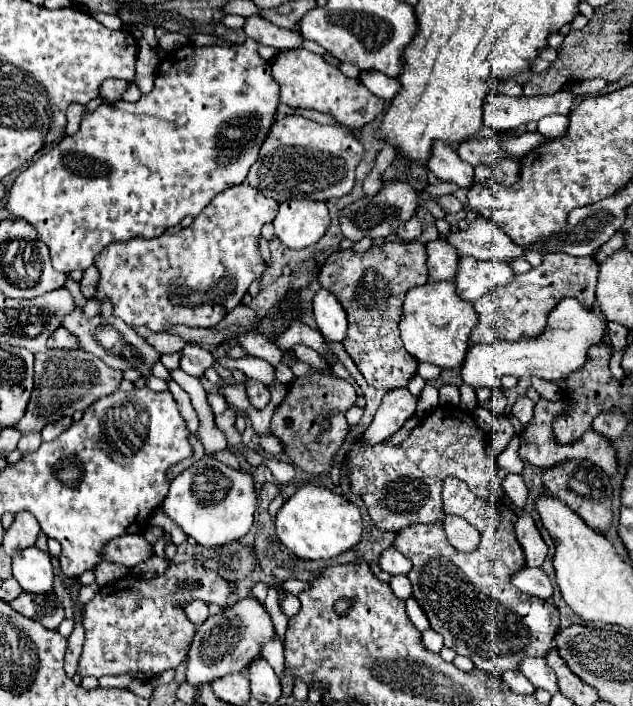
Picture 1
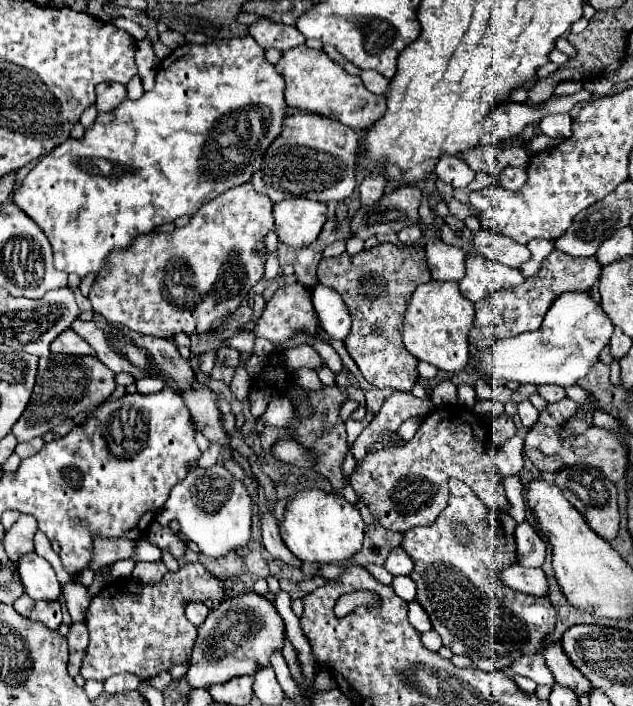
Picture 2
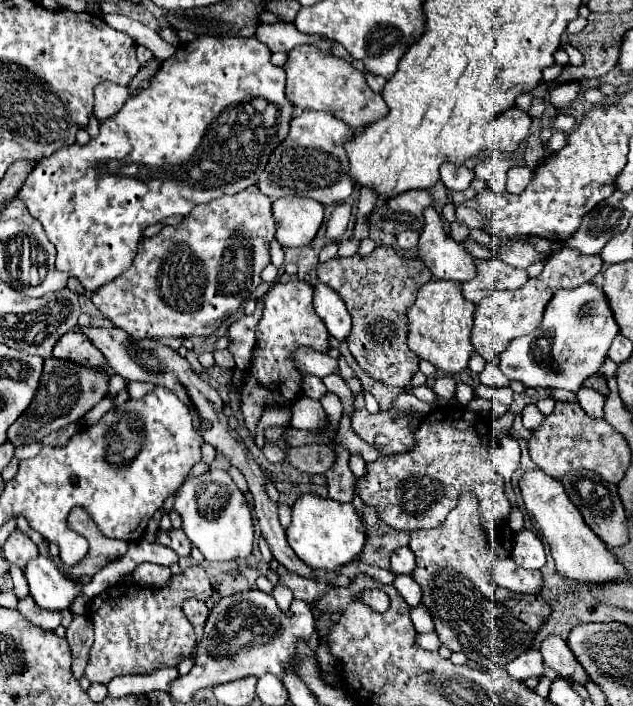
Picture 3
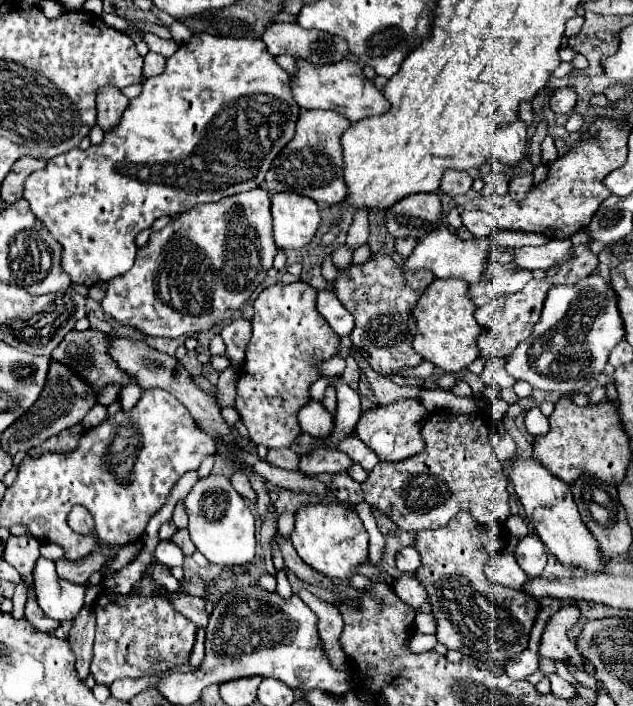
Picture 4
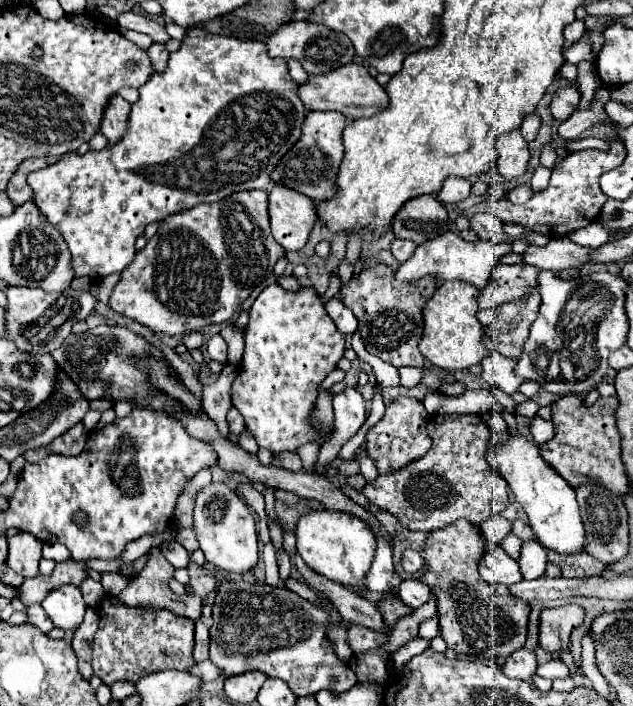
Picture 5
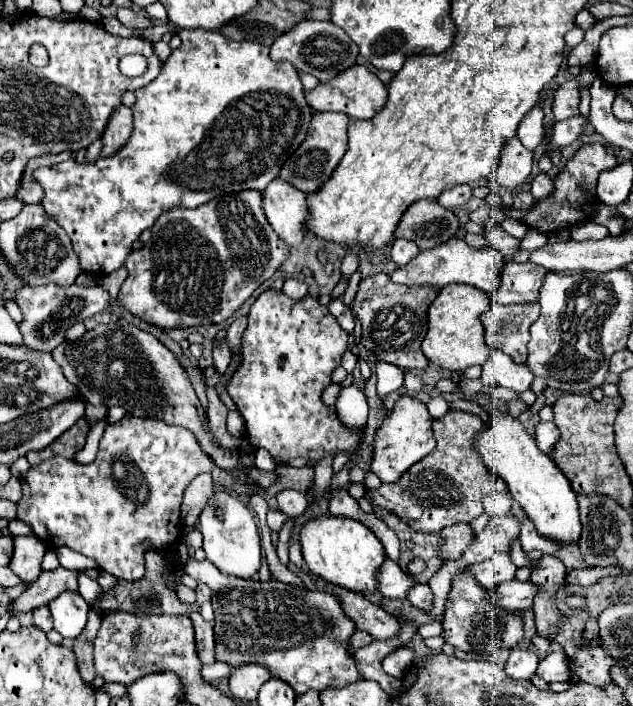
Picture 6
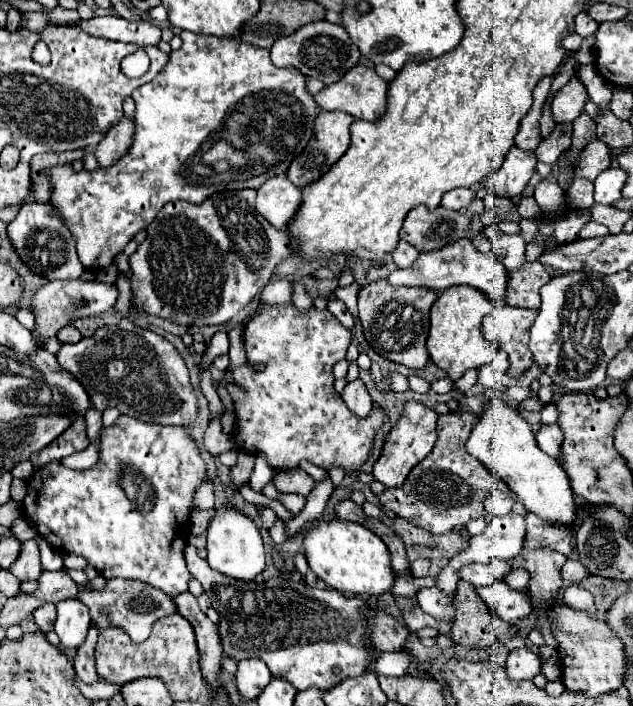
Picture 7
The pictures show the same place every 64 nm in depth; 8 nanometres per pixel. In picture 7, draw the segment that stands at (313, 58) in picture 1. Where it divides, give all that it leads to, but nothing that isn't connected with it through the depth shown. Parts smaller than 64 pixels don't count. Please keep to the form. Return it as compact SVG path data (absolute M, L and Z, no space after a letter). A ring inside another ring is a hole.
M358 64L352 70L348 70L342 80L328 84L322 92L314 94L314 100L322 110L342 110L346 114L352 114L354 118L372 122L380 118L386 110L386 90L388 90L388 84L374 72L374 68L366 68Z

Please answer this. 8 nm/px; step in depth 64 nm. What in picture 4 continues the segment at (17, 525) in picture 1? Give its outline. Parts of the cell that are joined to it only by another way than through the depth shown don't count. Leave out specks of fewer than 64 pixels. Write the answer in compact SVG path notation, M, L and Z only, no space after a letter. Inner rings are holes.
M10 536L2 558L12 564L24 580L32 580L32 564L40 558L40 542L30 536Z

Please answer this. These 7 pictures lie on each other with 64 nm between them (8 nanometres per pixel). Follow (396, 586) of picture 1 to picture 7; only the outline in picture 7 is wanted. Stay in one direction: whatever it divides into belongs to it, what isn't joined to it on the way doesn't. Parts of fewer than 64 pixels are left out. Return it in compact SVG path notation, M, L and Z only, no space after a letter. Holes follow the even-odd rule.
M422 588L416 592L416 602L418 606L432 614L434 618L442 620L442 622L452 622L452 616L454 616L454 594L450 596L444 596L440 590L436 588Z

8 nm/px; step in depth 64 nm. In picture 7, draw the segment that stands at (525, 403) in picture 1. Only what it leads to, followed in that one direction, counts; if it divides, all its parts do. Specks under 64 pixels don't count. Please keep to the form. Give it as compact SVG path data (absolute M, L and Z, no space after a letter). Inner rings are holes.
M542 424L536 432L538 446L552 458L560 458L560 444L562 444L562 430L556 424Z

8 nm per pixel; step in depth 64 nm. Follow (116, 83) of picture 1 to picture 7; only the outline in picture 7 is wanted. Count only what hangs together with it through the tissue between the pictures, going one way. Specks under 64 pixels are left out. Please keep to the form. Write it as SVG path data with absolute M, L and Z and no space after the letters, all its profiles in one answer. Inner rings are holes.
M124 116L120 124L114 124L104 136L104 140L98 144L96 148L98 164L106 168L108 164L114 164L120 156L124 156L124 150L128 150L132 144L132 136L134 136L134 122L128 116Z

